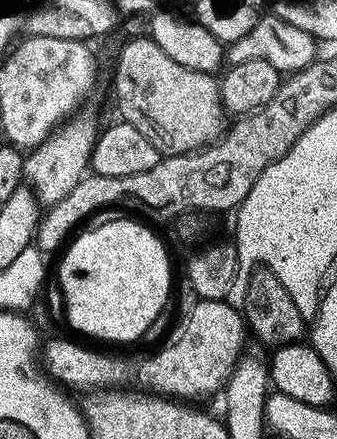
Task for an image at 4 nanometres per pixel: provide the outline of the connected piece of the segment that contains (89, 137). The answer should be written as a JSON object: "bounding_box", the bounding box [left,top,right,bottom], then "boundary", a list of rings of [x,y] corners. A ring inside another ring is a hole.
{"bounding_box":[23,115,101,207],"boundary":[[[72,115],[58,127],[51,130],[39,145],[30,150],[23,159],[23,180],[26,188],[32,189],[40,206],[50,207],[56,205],[82,177],[88,176],[91,163],[91,152],[101,132],[91,117]]]}

